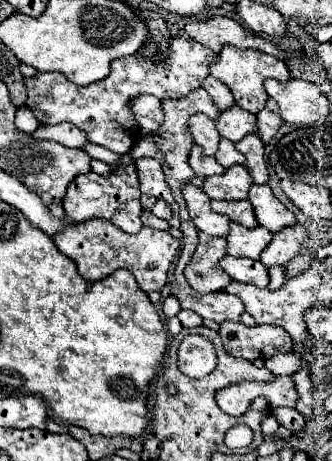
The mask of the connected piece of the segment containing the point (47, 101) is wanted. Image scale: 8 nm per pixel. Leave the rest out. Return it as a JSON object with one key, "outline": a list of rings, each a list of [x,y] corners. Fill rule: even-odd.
{"outline":[[[172,37],[168,41],[166,57],[154,59],[156,61],[146,61],[138,55],[116,59],[112,63],[110,75],[88,87],[70,83],[62,73],[36,73],[34,77],[24,79],[28,91],[26,107],[34,113],[34,117],[40,123],[58,125],[62,121],[70,121],[86,133],[90,143],[126,155],[140,135],[140,129],[130,113],[130,101],[144,93],[154,95],[160,101],[180,99],[188,95],[192,89],[198,89],[202,81],[208,77],[208,67],[216,61],[216,53],[196,43],[194,39]]]}

